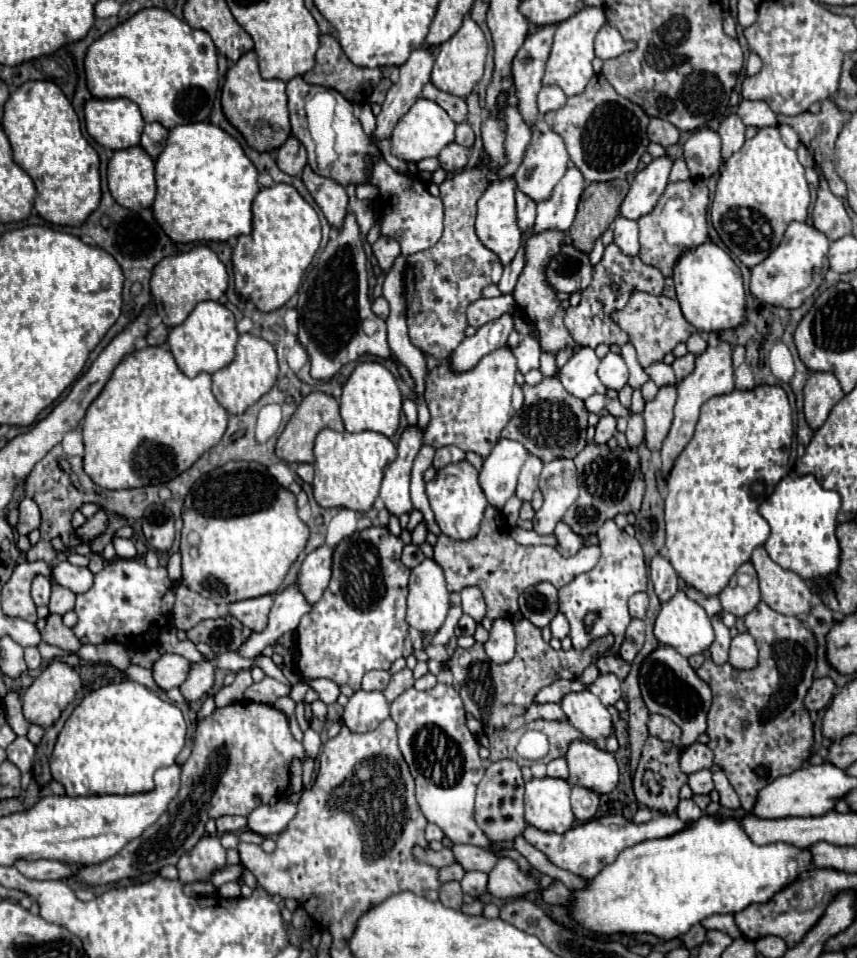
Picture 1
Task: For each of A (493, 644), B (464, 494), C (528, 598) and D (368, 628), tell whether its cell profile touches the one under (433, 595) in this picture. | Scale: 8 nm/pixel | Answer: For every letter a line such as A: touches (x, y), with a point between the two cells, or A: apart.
A: apart
B: apart
C: apart
D: touches (406, 600)

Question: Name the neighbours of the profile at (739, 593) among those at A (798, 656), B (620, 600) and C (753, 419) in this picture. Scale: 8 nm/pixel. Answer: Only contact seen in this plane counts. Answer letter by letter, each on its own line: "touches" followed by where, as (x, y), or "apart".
A: touches (752, 609)
B: apart
C: touches (732, 576)

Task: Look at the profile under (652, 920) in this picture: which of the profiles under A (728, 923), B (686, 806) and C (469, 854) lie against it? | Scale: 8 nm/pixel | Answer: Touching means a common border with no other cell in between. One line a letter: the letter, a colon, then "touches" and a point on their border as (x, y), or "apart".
A: touches (717, 913)
B: touches (695, 820)
C: apart

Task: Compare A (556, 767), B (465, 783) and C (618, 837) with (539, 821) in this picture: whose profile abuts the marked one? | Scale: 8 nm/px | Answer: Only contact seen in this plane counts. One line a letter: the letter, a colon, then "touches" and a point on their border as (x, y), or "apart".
A: touches (557, 778)
B: apart
C: touches (552, 831)

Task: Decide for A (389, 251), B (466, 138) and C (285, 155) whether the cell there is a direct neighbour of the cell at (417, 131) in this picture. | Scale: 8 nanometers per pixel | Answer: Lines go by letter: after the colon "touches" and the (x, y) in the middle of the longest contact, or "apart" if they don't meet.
A: apart
B: touches (455, 132)
C: apart

